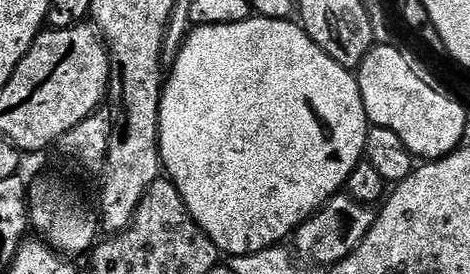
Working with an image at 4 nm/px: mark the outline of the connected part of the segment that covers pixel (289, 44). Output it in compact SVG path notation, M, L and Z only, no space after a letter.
M256 16L246 22L222 26L196 26L189 31L180 48L178 58L170 65L160 93L160 163L167 179L182 194L192 220L214 242L221 253L229 257L245 256L277 247L291 237L301 224L305 224L332 196L347 185L354 166L364 159L364 147L368 137L368 115L362 102L360 83L349 69L338 66L330 54L326 54L292 20L267 20Z

